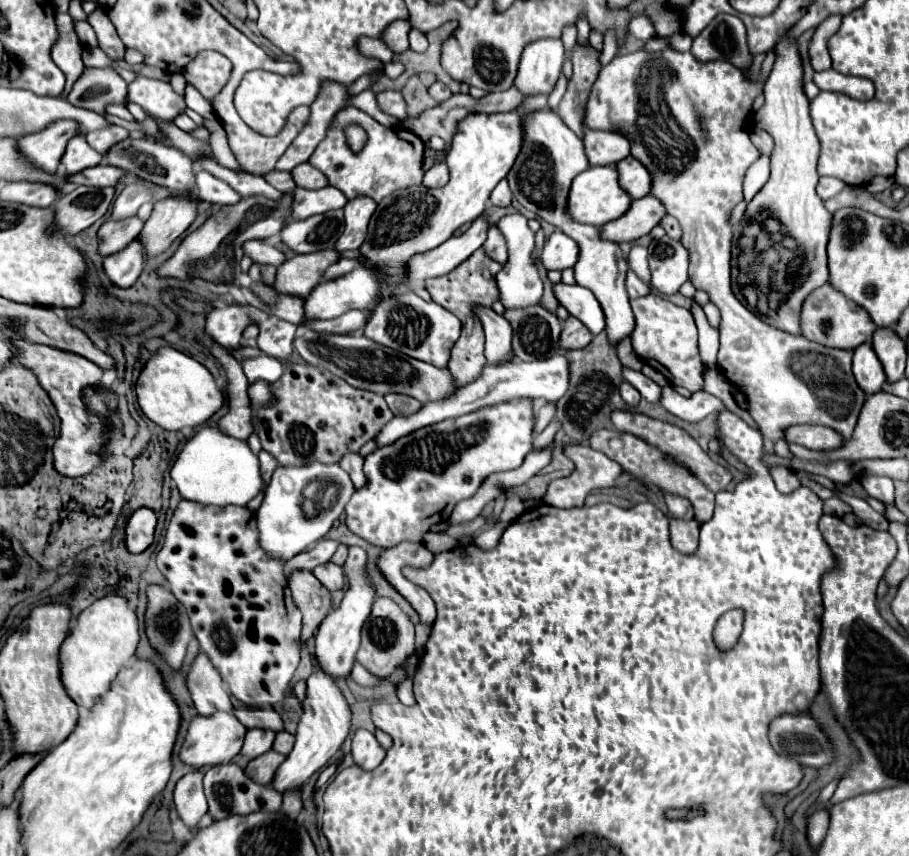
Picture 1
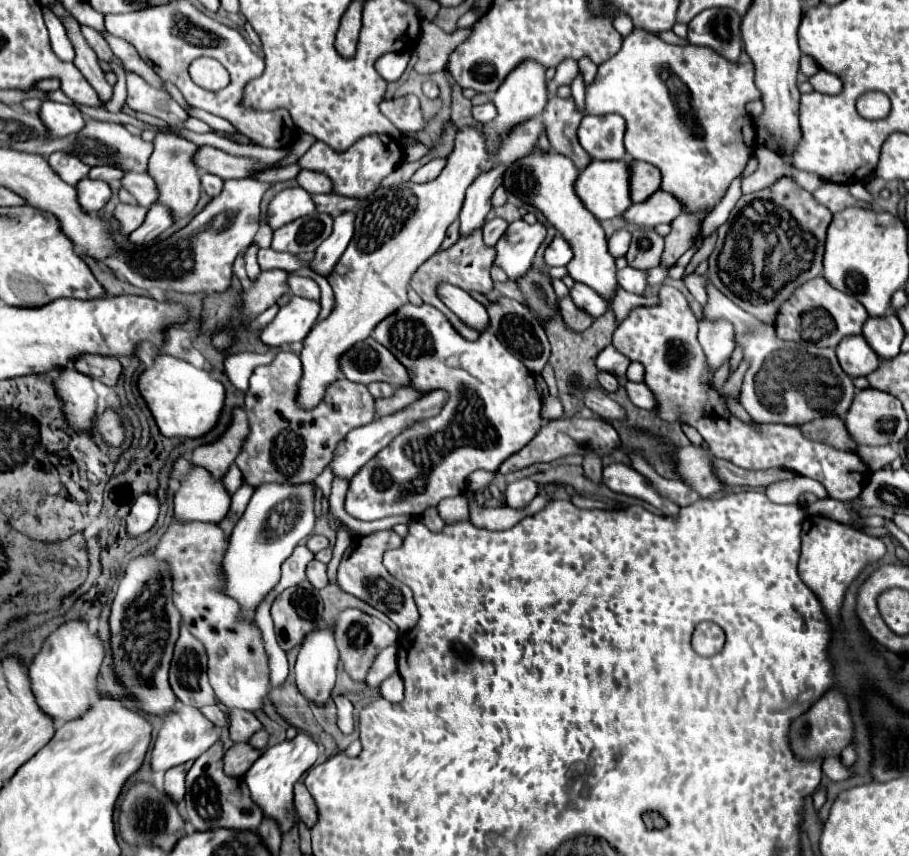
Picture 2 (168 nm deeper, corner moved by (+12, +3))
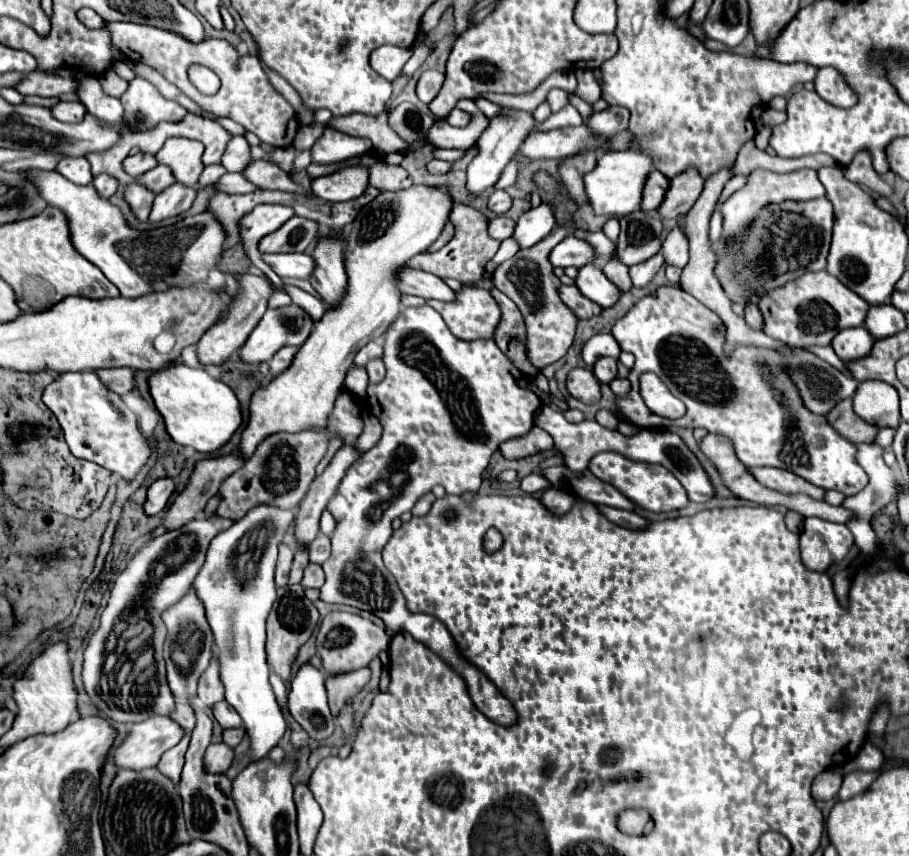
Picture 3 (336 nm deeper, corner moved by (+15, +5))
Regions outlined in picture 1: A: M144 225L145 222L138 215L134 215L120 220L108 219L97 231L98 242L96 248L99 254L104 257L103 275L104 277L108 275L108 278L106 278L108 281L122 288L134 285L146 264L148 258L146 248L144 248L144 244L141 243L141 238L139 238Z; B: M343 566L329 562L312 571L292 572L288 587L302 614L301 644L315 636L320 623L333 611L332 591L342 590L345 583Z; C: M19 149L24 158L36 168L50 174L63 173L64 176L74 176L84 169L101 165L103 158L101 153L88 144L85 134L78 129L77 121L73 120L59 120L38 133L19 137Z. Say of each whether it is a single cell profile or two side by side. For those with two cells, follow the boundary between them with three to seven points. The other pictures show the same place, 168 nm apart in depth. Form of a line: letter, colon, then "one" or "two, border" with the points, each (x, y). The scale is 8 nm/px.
A: two, border (138, 238), (121, 248), (104, 258)
B: two, border (312, 571), (311, 573), (315, 578), (331, 591)
C: two, border (84, 136), (76, 135), (66, 145), (58, 166), (60, 172)

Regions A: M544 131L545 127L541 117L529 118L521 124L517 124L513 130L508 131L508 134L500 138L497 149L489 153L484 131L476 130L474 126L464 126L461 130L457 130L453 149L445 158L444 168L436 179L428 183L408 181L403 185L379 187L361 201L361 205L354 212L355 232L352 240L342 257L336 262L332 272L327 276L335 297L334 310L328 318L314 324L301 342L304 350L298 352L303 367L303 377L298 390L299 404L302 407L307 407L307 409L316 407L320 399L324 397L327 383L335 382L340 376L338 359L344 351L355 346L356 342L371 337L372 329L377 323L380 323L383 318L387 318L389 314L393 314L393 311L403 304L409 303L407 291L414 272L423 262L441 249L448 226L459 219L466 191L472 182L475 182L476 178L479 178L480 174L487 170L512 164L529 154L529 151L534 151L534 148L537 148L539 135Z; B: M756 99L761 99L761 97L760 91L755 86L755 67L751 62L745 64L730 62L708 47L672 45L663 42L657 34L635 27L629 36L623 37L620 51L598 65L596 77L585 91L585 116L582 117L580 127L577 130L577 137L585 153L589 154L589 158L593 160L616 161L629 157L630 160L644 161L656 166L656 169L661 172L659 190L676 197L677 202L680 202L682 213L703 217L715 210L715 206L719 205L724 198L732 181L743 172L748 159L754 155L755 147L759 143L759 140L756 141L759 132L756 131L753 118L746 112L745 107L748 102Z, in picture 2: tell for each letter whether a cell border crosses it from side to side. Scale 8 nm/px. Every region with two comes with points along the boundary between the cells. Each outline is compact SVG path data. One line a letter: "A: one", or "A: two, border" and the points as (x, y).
A: one
B: two, border (585, 115), (617, 113), (624, 121), (622, 143), (628, 156)

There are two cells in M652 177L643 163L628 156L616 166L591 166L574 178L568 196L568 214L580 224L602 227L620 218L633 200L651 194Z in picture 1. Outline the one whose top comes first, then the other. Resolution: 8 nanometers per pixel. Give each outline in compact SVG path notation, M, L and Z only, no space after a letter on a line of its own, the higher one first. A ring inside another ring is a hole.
M628 156L616 164L619 173L619 182L627 190L633 200L647 197L651 194L652 177L643 163L635 157Z
M591 166L574 178L568 196L568 214L580 224L602 227L620 218L631 207L633 199L619 182L615 166Z

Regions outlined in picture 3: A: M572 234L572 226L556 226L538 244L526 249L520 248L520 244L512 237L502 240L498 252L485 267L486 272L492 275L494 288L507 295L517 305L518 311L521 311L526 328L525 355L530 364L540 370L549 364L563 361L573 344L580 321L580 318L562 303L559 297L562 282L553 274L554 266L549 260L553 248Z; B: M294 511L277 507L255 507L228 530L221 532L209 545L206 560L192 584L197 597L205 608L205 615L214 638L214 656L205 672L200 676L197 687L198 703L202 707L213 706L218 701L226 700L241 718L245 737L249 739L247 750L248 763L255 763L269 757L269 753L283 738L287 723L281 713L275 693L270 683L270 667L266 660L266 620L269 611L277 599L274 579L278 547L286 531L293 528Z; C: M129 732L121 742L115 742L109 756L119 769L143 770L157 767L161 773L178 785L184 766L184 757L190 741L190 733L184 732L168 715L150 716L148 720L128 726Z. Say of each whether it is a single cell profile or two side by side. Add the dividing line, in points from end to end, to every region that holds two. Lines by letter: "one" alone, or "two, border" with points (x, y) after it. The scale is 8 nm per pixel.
A: two, border (522, 249), (502, 262), (492, 274)
B: two, border (214, 654), (218, 677), (224, 690), (225, 699)
C: two, border (186, 733), (160, 757), (156, 764), (157, 766)

